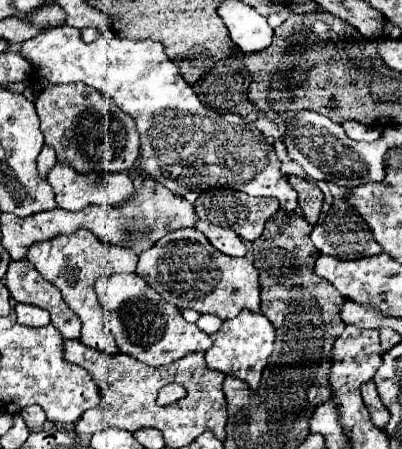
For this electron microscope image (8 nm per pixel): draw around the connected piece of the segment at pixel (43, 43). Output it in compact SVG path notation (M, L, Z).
M59 26L21 42L19 54L23 54L33 64L35 90L41 92L51 84L83 82L97 88L125 114L129 114L135 120L141 138L141 170L153 180L161 182L173 194L183 196L187 192L205 192L207 188L235 188L251 196L273 196L283 206L287 206L287 212L295 210L297 194L287 184L287 178L279 172L279 160L273 146L263 138L255 124L243 122L239 114L221 114L211 106L205 106L193 88L183 80L183 76L179 76L177 66L165 56L163 44L153 40L121 40L113 32L103 32L93 44L85 44L77 28Z

